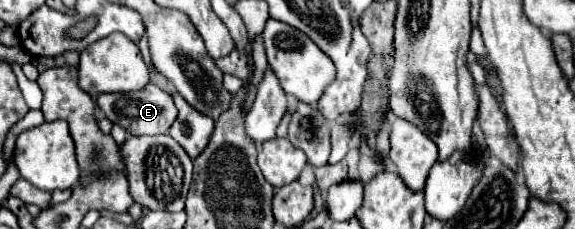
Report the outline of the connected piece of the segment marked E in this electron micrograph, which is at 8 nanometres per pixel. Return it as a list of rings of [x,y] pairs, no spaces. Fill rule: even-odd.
[[[148,83],[146,89],[142,91],[132,91],[132,93],[118,93],[118,95],[98,95],[98,107],[106,113],[106,117],[124,127],[128,135],[160,135],[168,133],[170,125],[174,123],[178,109],[172,101],[172,97],[162,91],[160,87]]]

